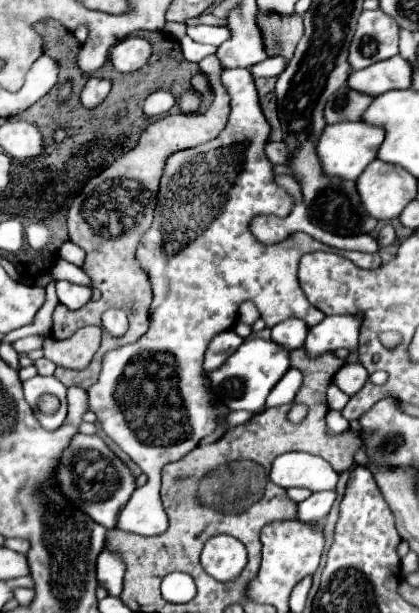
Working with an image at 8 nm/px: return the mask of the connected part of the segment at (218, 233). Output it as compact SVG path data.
M225 68L221 72L221 84L231 96L231 116L225 130L211 142L199 144L197 148L173 152L173 156L169 156L159 184L155 220L151 228L141 236L141 244L135 252L141 270L149 276L149 282L153 286L153 302L149 308L151 326L135 344L107 352L99 380L93 384L93 388L87 390L89 408L97 414L99 426L115 444L119 444L119 448L135 464L139 464L139 468L149 478L147 484L133 492L131 500L121 510L119 522L115 526L119 530L135 532L141 536L157 536L168 528L168 517L160 497L161 468L169 462L181 460L199 444L203 436L215 430L217 410L211 402L207 378L201 364L209 340L215 334L229 330L237 322L239 306L251 300L269 328L289 318L301 318L309 326L315 326L325 318L325 314L307 302L299 286L297 272L303 254L329 250L339 252L341 256L355 262L359 268L375 270L381 266L381 256L377 252L367 254L333 250L331 246L325 246L303 232L289 234L285 240L269 246L261 244L253 236L253 232L249 230L249 222L255 216L273 214L277 218L285 218L293 208L293 200L289 194L283 192L283 188L273 182L273 164L263 152L269 136L269 124L265 122L265 116L259 108L259 98L251 72L247 68Z

